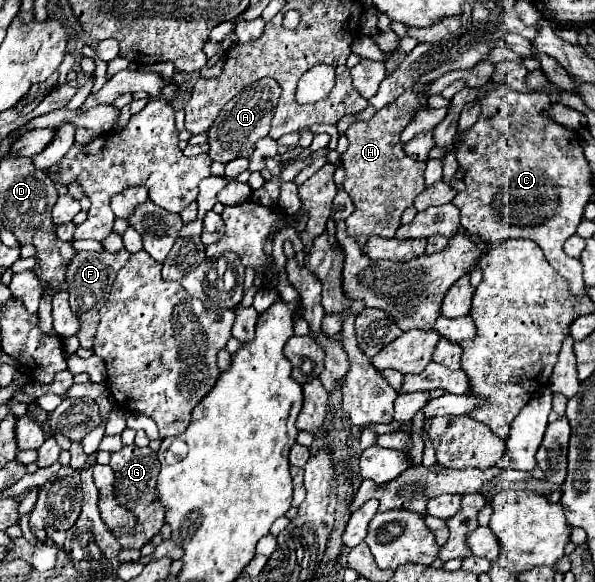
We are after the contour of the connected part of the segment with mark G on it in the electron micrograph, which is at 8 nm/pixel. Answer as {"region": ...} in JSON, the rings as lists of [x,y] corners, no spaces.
{"region":[[[135,444],[123,446],[119,452],[111,454],[111,468],[115,472],[115,484],[113,484],[113,496],[117,504],[125,506],[135,518],[135,532],[121,532],[117,536],[117,542],[121,544],[121,550],[139,550],[141,546],[149,544],[151,538],[161,530],[163,526],[163,510],[161,504],[157,504],[157,476],[159,476],[159,464],[157,454],[147,448],[137,448]]]}

